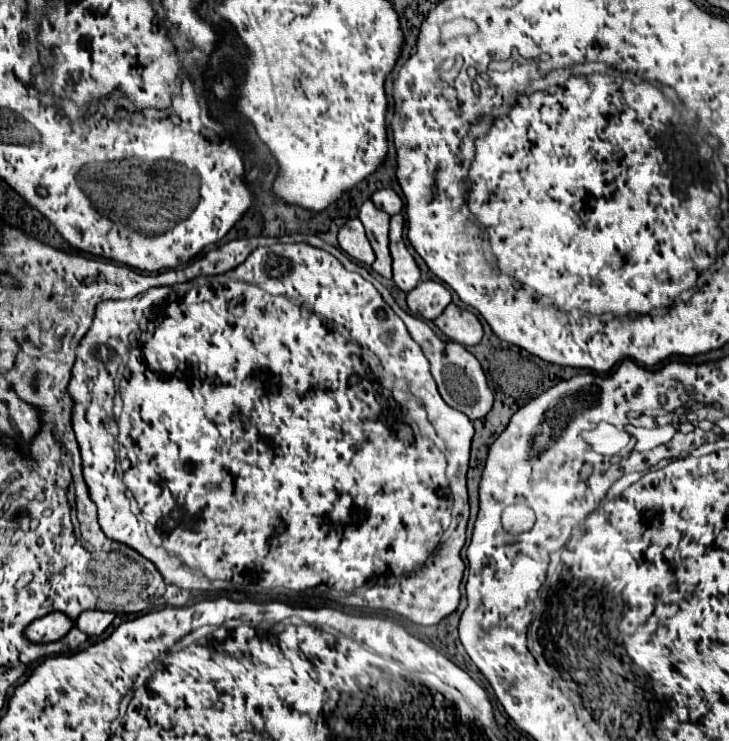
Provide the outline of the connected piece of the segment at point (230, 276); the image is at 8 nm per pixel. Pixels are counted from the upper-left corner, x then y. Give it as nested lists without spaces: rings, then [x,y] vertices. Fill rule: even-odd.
[[[276,243],[272,247],[258,247],[250,253],[250,257],[242,265],[238,265],[230,273],[212,275],[208,279],[190,279],[186,283],[176,283],[170,287],[152,287],[146,293],[142,293],[140,297],[134,297],[128,301],[100,301],[96,305],[92,327],[88,329],[88,333],[84,335],[84,339],[80,341],[80,345],[76,349],[76,363],[72,367],[72,377],[68,383],[68,395],[72,397],[72,403],[74,403],[72,427],[74,427],[76,441],[78,441],[80,455],[82,455],[82,475],[84,475],[84,483],[88,487],[90,499],[98,507],[98,523],[110,539],[128,545],[130,549],[138,551],[142,557],[152,561],[168,585],[184,587],[190,591],[192,589],[204,591],[204,589],[208,589],[208,579],[210,579],[210,581],[224,581],[222,589],[218,589],[218,591],[260,593],[264,589],[280,589],[280,587],[290,589],[290,591],[332,587],[336,591],[350,593],[350,591],[362,587],[368,579],[372,579],[376,575],[378,577],[380,575],[396,575],[402,579],[392,585],[366,587],[360,595],[350,595],[350,597],[344,597],[338,601],[344,605],[354,605],[354,607],[386,609],[386,611],[398,613],[410,621],[416,621],[420,625],[438,625],[442,619],[452,615],[460,603],[458,585],[464,577],[464,561],[462,561],[460,553],[464,539],[466,539],[466,523],[460,516],[467,512],[470,514],[468,489],[466,491],[466,471],[468,472],[468,457],[470,457],[471,441],[475,429],[468,417],[464,417],[460,411],[442,403],[442,397],[440,397],[436,383],[434,383],[428,369],[430,369],[430,365],[422,353],[422,347],[406,333],[404,323],[390,309],[390,305],[380,297],[380,293],[374,289],[374,285],[368,283],[364,277],[346,271],[340,265],[340,261],[336,261],[330,253],[316,249],[312,245],[306,245],[306,243],[292,243],[292,245]],[[136,321],[138,321],[138,331],[134,331],[130,335],[130,357],[128,357],[128,363],[120,369],[122,377],[120,377],[120,385],[118,385],[118,391],[122,397],[122,413],[116,421],[118,423],[116,441],[120,445],[118,457],[120,457],[120,465],[124,471],[124,477],[122,477],[124,483],[122,483],[120,477],[116,475],[116,453],[112,449],[114,437],[108,433],[108,415],[112,413],[112,401],[114,401],[114,393],[116,393],[114,391],[116,371],[118,371],[122,357],[128,353],[128,347],[126,347],[128,333],[132,329],[136,329]],[[334,327],[346,327],[349,335],[356,337],[356,341],[360,341],[360,343],[356,343],[352,337],[350,339],[342,337],[340,333],[334,331]],[[360,345],[364,345],[372,353],[376,353],[386,363],[386,369],[390,373],[384,369],[380,359],[378,359],[378,363],[382,369],[372,371],[370,365],[366,361],[362,361]],[[196,417],[210,417],[214,423],[196,423],[196,421],[192,421]],[[406,423],[418,427],[422,434],[422,443],[420,441],[416,443],[416,435],[414,435],[412,427]],[[124,485],[132,493],[134,501],[138,503],[140,513],[146,519],[146,523],[150,523],[158,531],[158,535],[162,537],[160,547],[164,547],[168,553],[164,553],[164,549],[156,549],[156,545],[150,543],[146,527],[140,525],[136,515],[130,511],[130,501],[126,499]],[[450,515],[456,520],[458,531],[454,531],[444,543],[440,543],[442,533],[450,527]]]

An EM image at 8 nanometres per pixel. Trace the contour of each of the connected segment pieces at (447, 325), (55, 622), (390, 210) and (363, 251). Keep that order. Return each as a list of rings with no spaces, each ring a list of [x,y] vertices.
[[[450,303],[440,317],[434,319],[434,325],[450,339],[460,345],[478,345],[482,339],[482,325],[472,311],[460,309]]]
[[[50,613],[42,619],[32,621],[24,635],[28,641],[32,643],[52,643],[52,641],[60,641],[70,629],[72,629],[72,621],[68,617],[64,617],[64,613]]]
[[[380,189],[380,191],[372,193],[370,201],[372,201],[378,209],[386,211],[388,215],[396,215],[396,213],[402,211],[402,199],[400,199],[392,189]]]
[[[350,219],[340,227],[338,243],[342,251],[346,251],[352,259],[356,259],[362,265],[372,265],[372,259],[376,259],[370,241],[366,239],[364,227],[358,219]]]

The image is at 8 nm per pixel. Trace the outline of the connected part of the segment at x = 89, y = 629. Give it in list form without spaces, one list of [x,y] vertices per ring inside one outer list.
[[[84,611],[76,619],[76,627],[86,635],[102,635],[108,629],[108,625],[114,621],[114,617],[116,613],[108,611]]]

